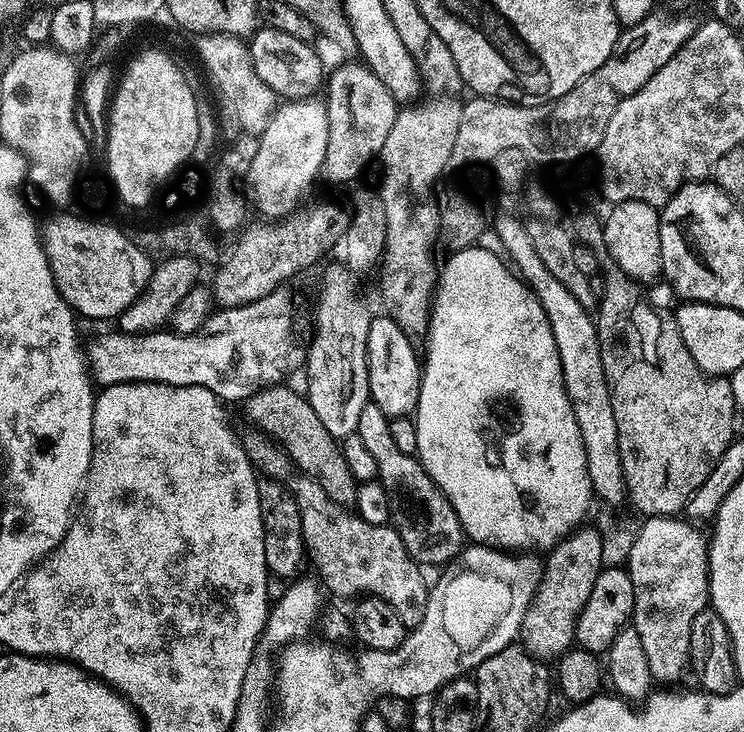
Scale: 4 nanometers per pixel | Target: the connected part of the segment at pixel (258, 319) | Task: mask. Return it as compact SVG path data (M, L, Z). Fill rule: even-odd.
M281 286L258 298L248 305L237 308L220 308L213 311L207 322L194 334L180 336L171 330L157 330L143 334L133 334L113 330L105 336L100 336L92 345L86 348L86 368L91 379L97 385L133 384L134 382L158 382L170 386L202 386L210 390L221 401L240 400L246 402L255 392L263 388L280 386L291 372L305 367L306 344L300 341L296 333L296 304L287 292L288 288Z

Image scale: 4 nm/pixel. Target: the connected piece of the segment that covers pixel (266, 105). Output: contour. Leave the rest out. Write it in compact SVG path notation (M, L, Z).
M210 32L199 37L194 48L198 53L199 63L206 73L207 79L216 83L222 99L228 103L230 111L236 115L245 133L259 134L266 130L278 107L278 97L262 78L258 78L258 70L254 70L254 62L248 53L248 44L241 37L227 36L225 32Z

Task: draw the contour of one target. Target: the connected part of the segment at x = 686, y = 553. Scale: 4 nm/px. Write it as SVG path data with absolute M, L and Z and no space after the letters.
M649 516L639 525L633 548L626 561L626 571L630 582L634 582L634 610L631 623L642 640L646 650L650 674L653 681L676 680L689 667L690 630L694 618L709 607L708 599L708 547L707 535L700 536L695 523L676 516Z

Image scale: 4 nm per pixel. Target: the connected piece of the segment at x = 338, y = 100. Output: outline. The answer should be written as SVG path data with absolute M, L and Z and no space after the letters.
M363 63L344 64L341 68L331 69L326 80L328 100L328 145L322 169L323 179L340 184L352 180L368 163L379 157L390 135L390 126L398 105L390 90L378 82L378 78Z

